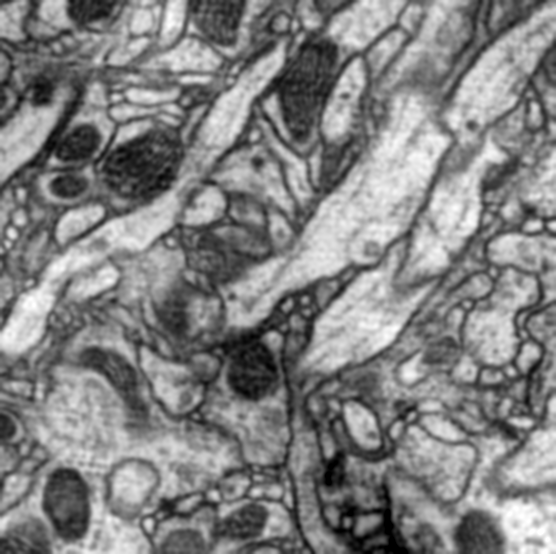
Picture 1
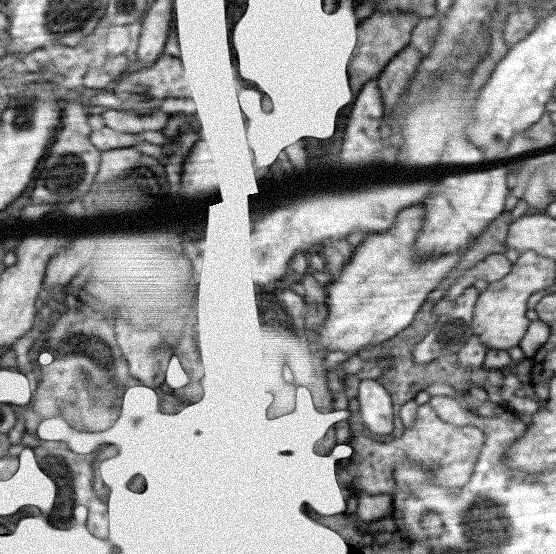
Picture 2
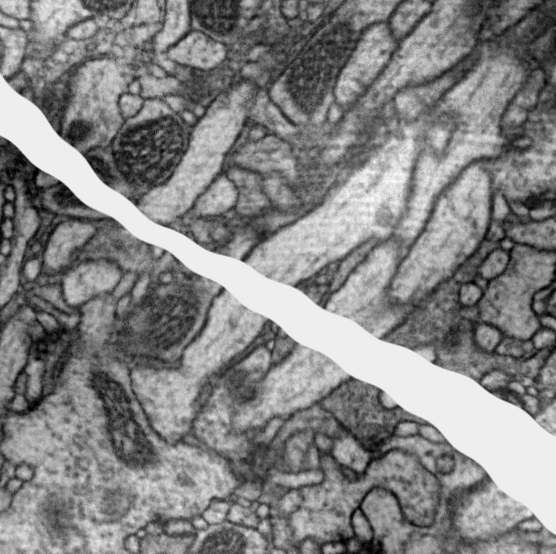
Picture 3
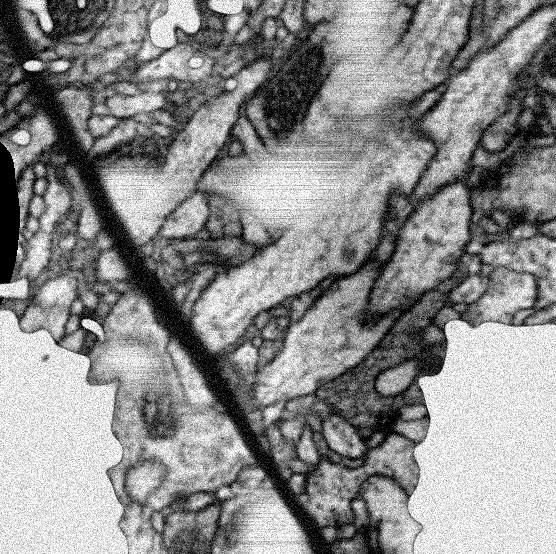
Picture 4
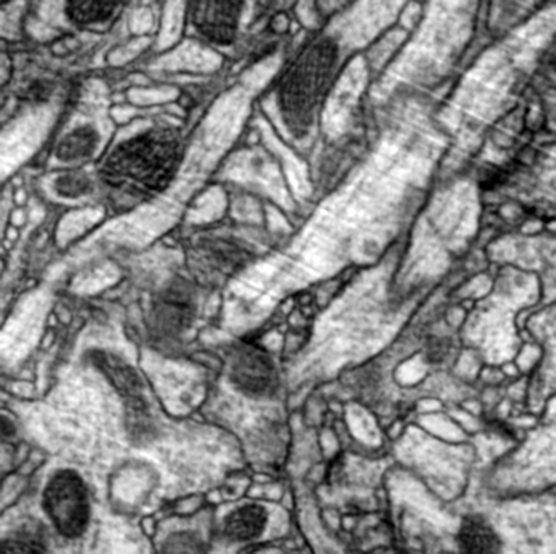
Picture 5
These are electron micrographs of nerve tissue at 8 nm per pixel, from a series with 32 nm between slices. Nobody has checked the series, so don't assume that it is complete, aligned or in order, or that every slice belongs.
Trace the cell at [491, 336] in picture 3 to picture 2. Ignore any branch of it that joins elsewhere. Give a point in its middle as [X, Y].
[472, 356]

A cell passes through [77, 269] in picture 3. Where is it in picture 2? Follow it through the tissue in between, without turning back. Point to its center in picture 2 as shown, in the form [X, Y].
[62, 271]

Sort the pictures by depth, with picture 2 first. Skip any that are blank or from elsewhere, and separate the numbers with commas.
2, 1, 5, 4, 3

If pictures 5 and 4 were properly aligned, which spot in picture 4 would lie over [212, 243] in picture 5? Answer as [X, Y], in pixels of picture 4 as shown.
[187, 256]

